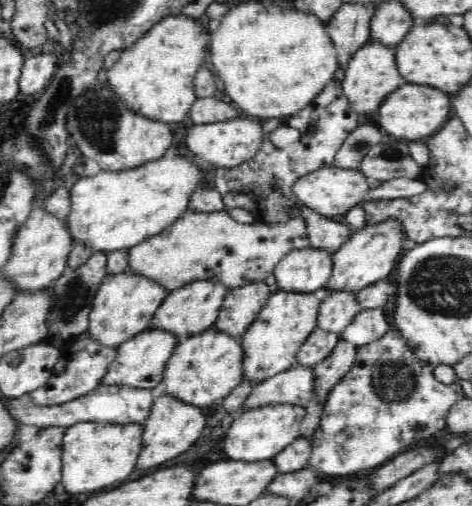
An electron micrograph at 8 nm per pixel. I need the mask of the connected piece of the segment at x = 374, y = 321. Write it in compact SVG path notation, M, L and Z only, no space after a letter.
M381 306L365 309L345 327L338 335L343 340L360 347L383 337L389 330L389 323L385 321L385 315Z

